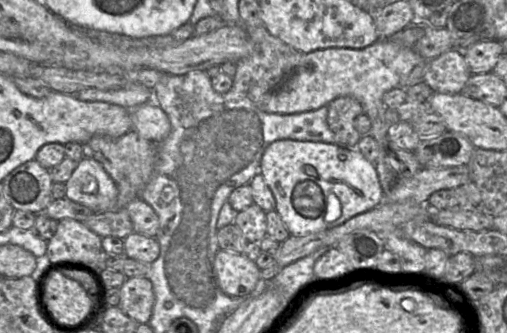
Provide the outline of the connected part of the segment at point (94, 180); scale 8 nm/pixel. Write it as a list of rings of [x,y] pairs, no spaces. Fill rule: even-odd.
[[[92,156],[78,161],[65,183],[65,198],[88,207],[95,213],[118,211],[118,189],[103,165]]]

